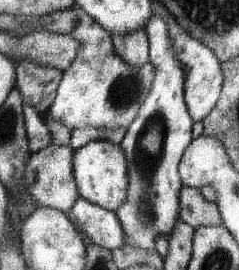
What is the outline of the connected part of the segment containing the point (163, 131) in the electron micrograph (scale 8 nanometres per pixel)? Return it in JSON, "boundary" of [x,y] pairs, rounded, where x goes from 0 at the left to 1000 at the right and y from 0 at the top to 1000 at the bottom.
{"boundary":[[[640,59],[603,93],[603,115],[623,159],[623,226],[644,241],[644,300],[498,537],[527,581],[536,700],[519,759],[477,789],[527,863],[519,911],[552,907],[653,937],[653,885],[695,878],[703,893],[736,826],[753,826],[749,715],[766,681],[749,611],[803,522],[808,448],[770,381],[778,252],[736,211],[686,74]]]}

